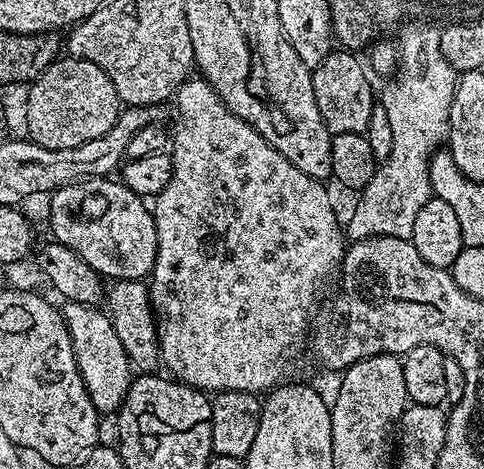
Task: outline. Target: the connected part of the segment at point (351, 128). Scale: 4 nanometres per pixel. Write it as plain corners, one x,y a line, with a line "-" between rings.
340,48
328,54
326,60
312,70
314,98
331,135
342,132
364,134
370,124
370,112
374,105
372,82
368,79
366,66
364,71
363,64
356,58
359,57
355,53

